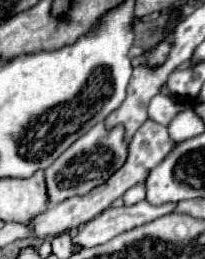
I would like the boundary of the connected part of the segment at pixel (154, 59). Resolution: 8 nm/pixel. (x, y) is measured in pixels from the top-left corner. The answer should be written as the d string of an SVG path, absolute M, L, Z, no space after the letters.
M163 38L155 46L151 46L149 50L145 50L141 56L133 58L131 64L133 64L133 68L137 68L137 66L151 66L151 68L163 66L167 62L167 58L169 58L171 48L173 48L173 44Z

